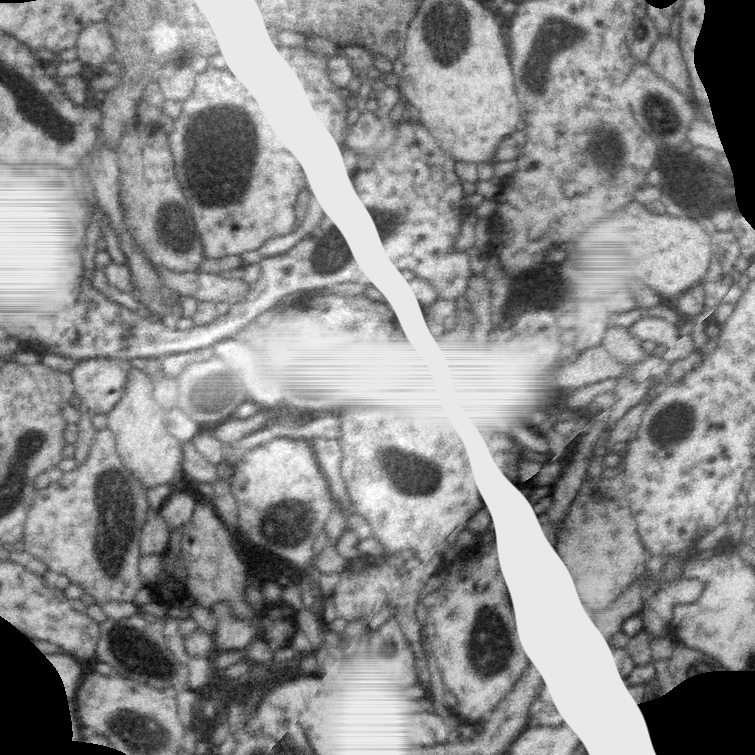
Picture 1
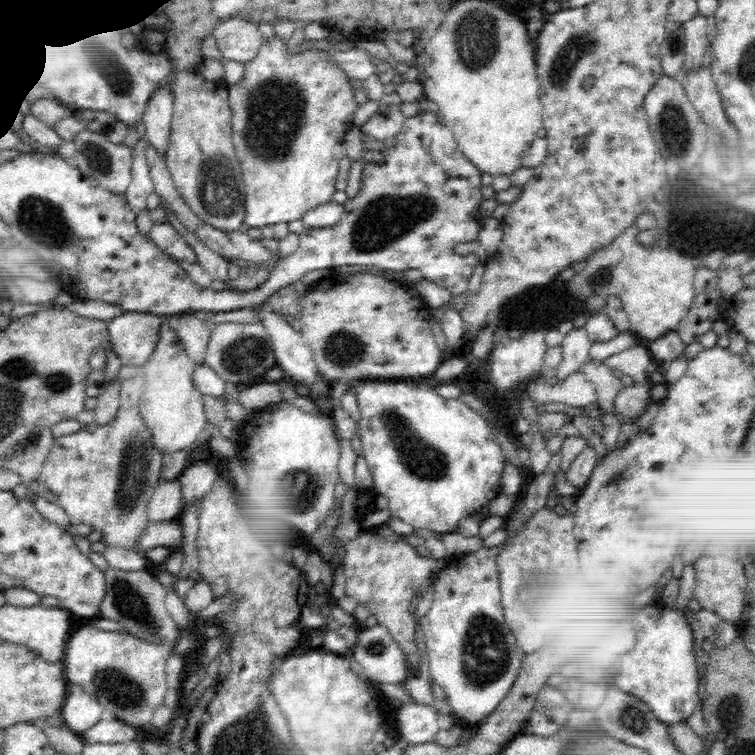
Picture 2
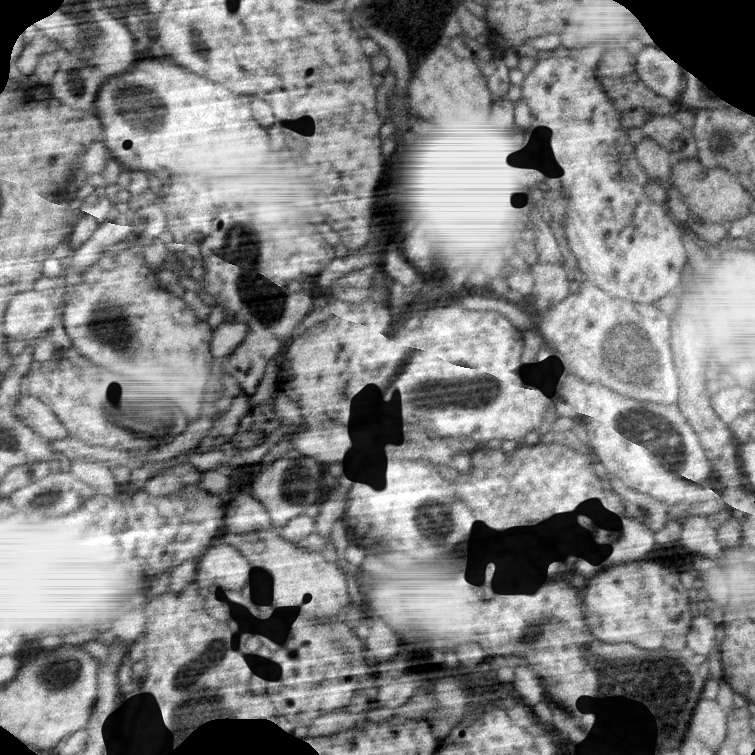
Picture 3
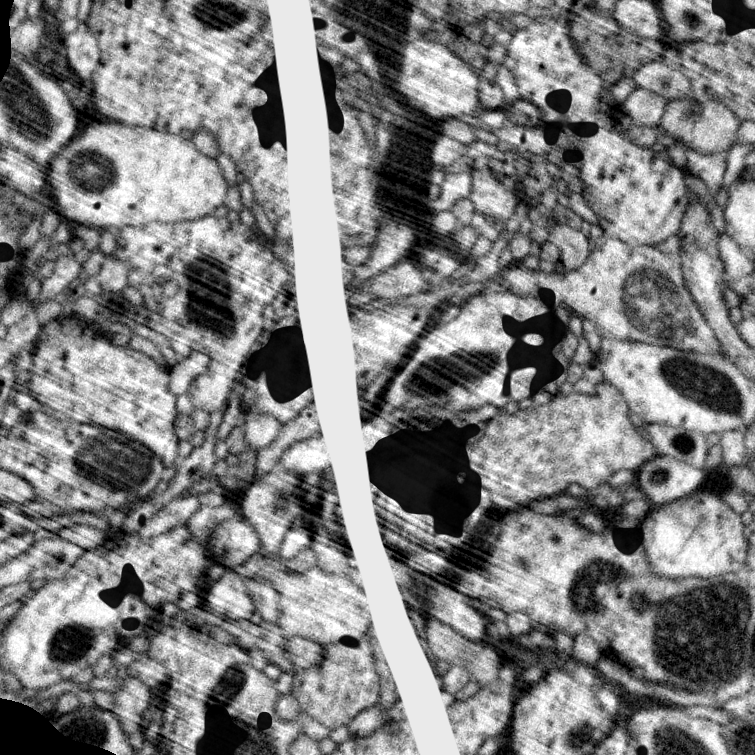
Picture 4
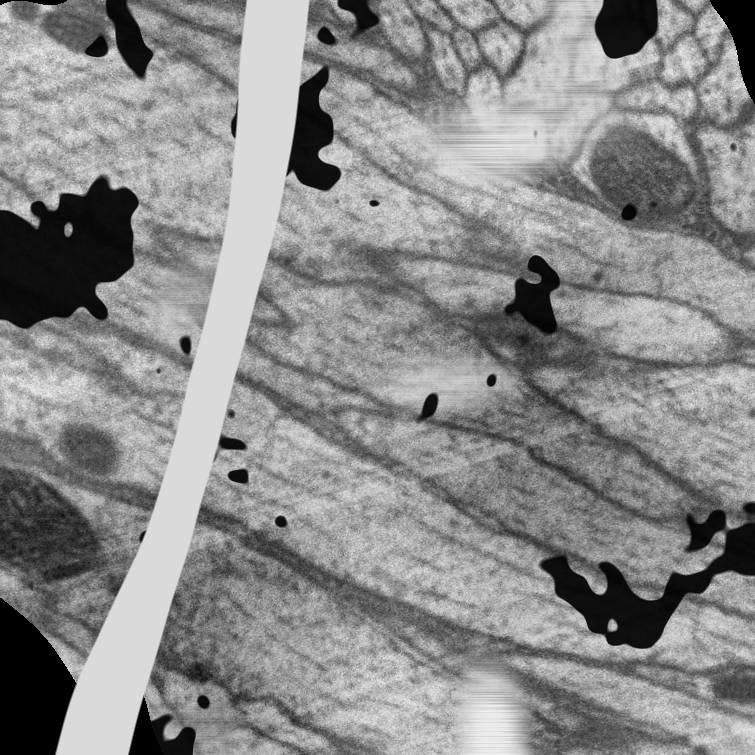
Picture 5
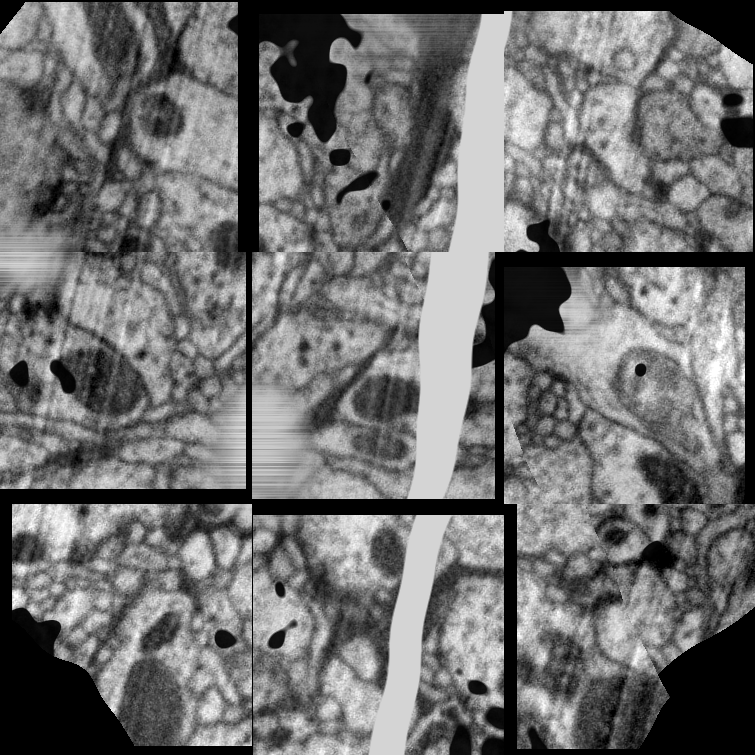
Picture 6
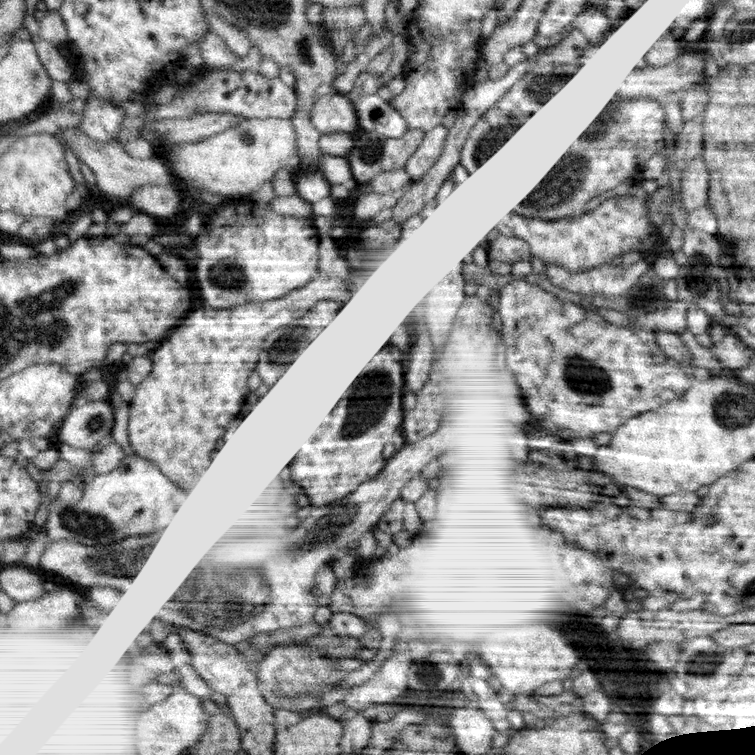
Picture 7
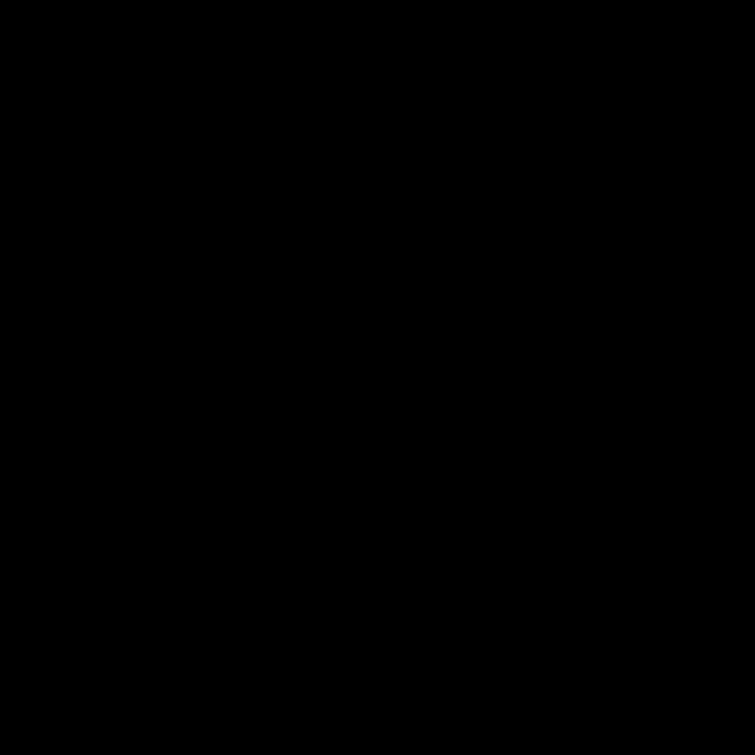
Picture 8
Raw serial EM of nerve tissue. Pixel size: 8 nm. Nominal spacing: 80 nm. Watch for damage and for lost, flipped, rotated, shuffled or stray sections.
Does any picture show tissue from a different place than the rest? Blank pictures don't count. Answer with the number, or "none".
5

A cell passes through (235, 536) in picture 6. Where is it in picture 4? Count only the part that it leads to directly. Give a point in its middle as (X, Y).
(266, 601)

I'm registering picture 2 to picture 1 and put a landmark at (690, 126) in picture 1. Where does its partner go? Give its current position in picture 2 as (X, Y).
(706, 154)

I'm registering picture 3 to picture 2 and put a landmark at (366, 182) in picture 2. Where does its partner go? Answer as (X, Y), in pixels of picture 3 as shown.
(221, 286)

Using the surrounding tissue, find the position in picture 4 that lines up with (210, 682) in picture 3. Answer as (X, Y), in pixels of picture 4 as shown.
(240, 711)

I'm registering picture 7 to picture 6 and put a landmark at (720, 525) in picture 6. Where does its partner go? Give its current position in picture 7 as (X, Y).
(45, 512)

